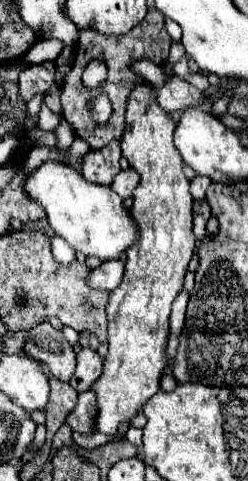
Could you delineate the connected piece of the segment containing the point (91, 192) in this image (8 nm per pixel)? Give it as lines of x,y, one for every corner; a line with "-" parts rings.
46,160
28,176
24,190
44,206
52,230
84,256
96,256
102,262
120,260
140,238
138,224
132,220
124,200
110,186
84,182
84,176
70,164

